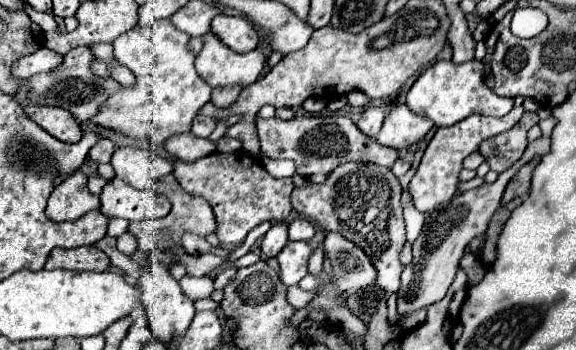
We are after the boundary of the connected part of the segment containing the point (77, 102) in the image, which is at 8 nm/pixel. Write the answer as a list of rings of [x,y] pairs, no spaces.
[[[83,45],[83,47],[71,49],[63,57],[63,63],[55,71],[39,73],[39,75],[35,75],[35,77],[29,79],[33,89],[29,93],[27,103],[35,103],[35,105],[55,105],[55,107],[67,109],[79,121],[91,119],[95,115],[95,111],[99,107],[103,107],[103,99],[107,99],[107,95],[111,95],[111,91],[115,91],[115,87],[119,87],[119,83],[115,79],[99,79],[91,71],[91,59],[95,59],[95,55],[91,53],[91,47]]]

